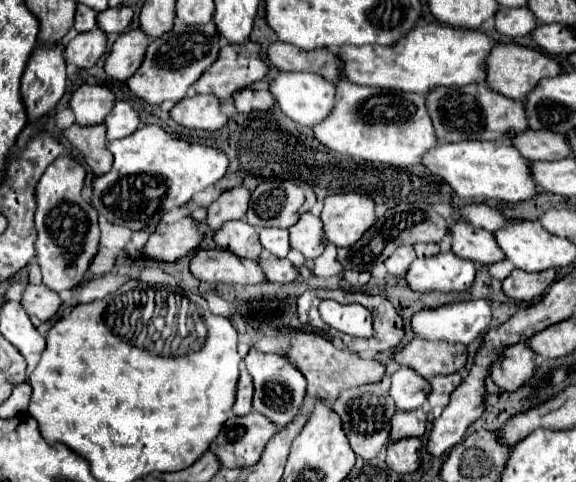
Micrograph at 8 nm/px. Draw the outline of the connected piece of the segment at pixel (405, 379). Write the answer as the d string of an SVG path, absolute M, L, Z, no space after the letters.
M400 368L392 374L390 396L394 398L396 408L402 412L420 408L428 396L428 390L430 390L428 380L420 378L414 370Z

